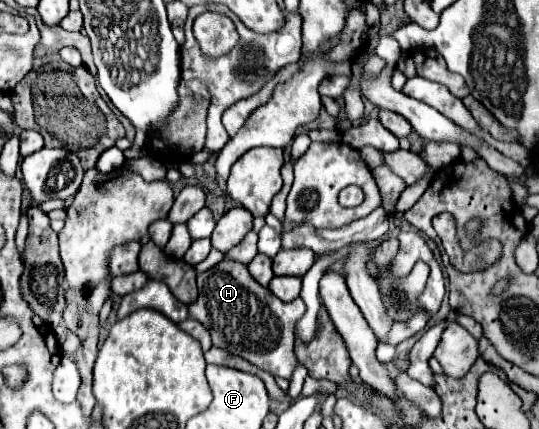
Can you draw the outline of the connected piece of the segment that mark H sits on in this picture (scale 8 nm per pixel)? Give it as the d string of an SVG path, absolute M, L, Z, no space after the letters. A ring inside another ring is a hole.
M223 258L217 266L199 274L197 286L199 298L189 306L189 316L209 330L213 346L241 356L273 376L289 380L293 368L299 364L293 352L293 326L305 314L305 302L301 298L281 302L269 288L251 278L247 266L231 262L229 258Z

